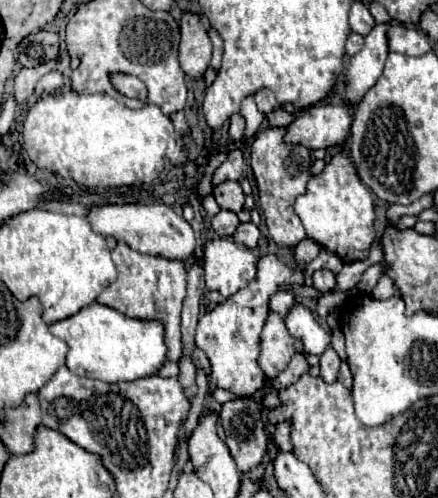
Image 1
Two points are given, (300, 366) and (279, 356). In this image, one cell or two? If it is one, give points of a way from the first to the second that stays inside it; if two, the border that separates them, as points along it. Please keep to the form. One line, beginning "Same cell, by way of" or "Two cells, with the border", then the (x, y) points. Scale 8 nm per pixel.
Two cells, with the border (269, 381), (279, 376), (280, 372), (283, 372), (288, 367), (295, 353)

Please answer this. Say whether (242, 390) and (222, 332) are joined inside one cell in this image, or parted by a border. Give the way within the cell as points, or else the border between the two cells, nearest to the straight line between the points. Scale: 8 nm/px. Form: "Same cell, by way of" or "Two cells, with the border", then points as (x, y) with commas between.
Same cell, by way of (231, 362)

